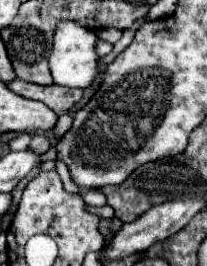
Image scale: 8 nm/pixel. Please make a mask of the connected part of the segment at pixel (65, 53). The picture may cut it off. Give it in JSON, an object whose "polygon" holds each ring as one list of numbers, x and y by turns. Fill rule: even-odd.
{"polygon":[[59,21,53,35,53,49,49,55,49,67,53,73,53,81,57,85,67,87,89,87,97,75,97,55,95,55,97,35,89,29,83,29,77,21]]}

